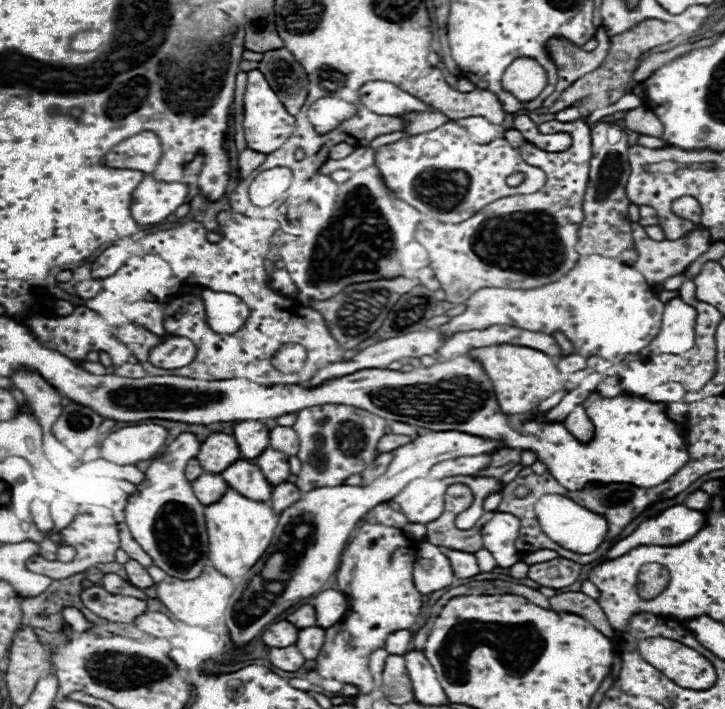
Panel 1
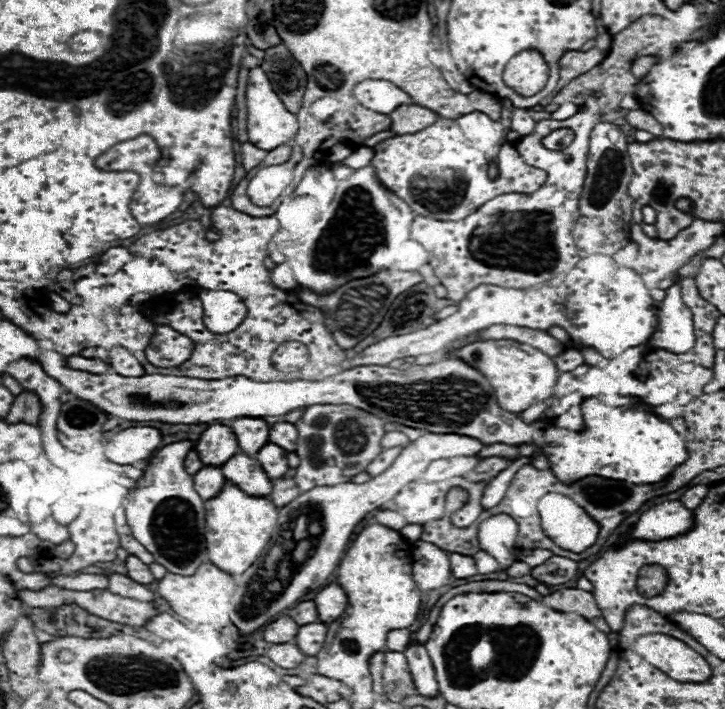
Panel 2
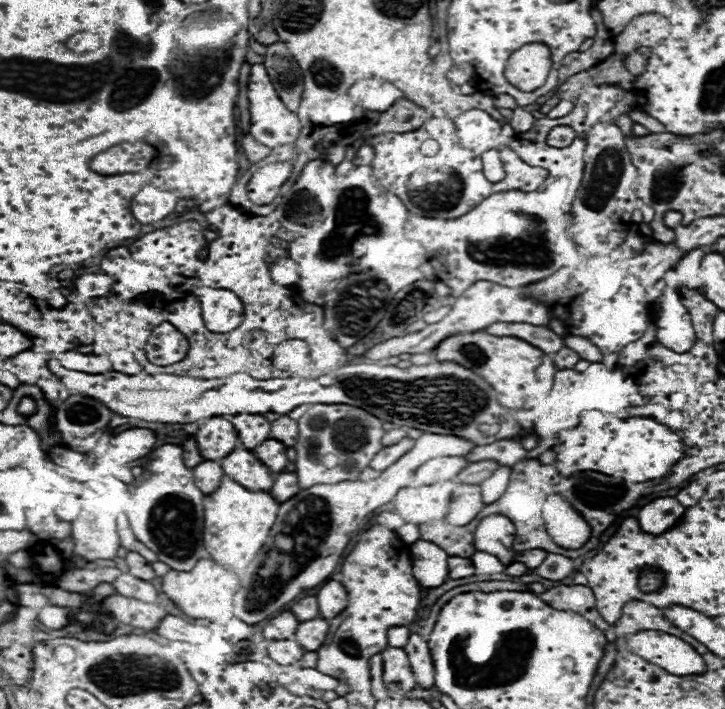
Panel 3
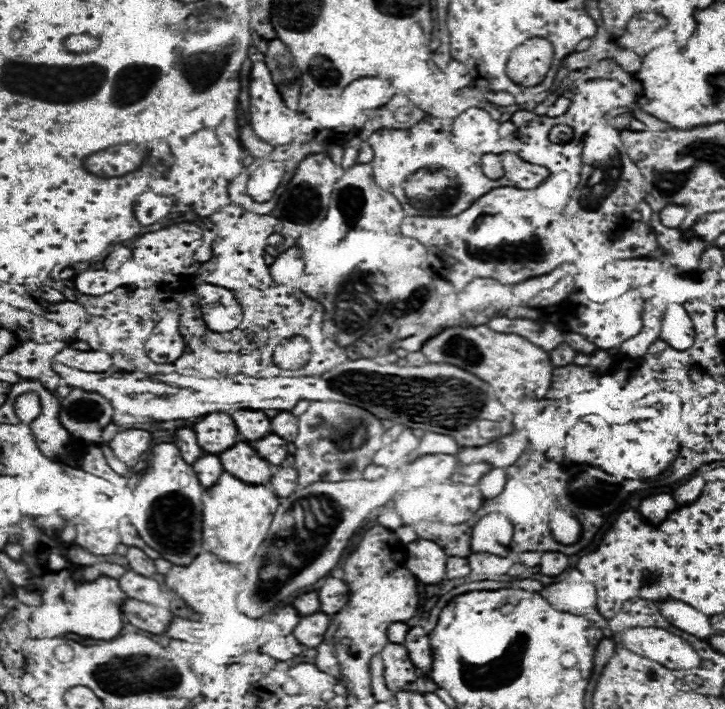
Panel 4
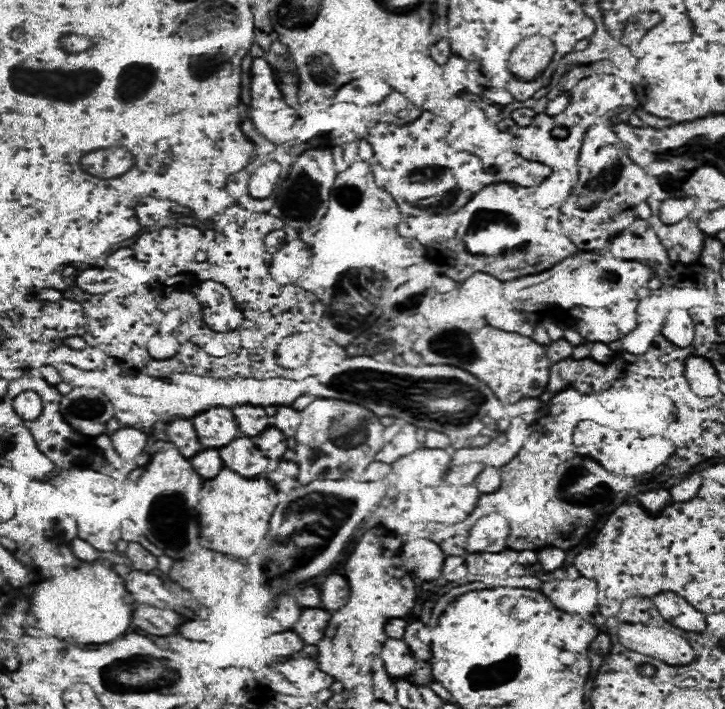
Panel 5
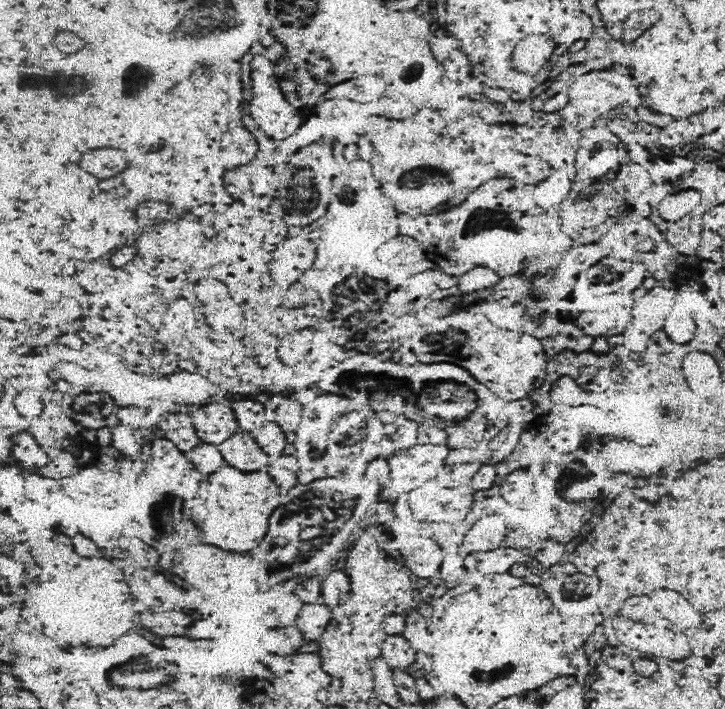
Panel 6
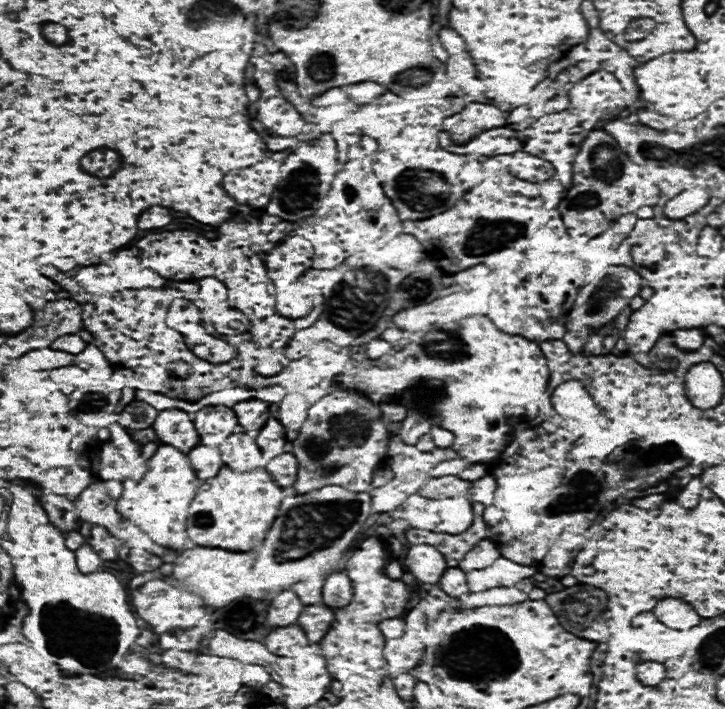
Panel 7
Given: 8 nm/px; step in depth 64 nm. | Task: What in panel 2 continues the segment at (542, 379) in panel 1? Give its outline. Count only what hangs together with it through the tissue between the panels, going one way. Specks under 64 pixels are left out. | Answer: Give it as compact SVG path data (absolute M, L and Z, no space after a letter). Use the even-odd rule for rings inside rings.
M478 340L460 348L460 358L480 370L492 384L498 404L508 412L522 412L536 402L546 400L558 380L558 368L544 352L512 340ZM466 352L466 356L464 356Z

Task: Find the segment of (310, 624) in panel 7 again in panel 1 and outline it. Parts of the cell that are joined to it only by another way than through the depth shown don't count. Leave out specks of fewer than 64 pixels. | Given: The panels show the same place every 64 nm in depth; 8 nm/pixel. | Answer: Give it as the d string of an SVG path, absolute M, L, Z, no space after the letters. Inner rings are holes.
M310 626L310 628L302 628L298 632L298 640L296 640L296 648L302 652L302 656L306 660L314 660L324 644L324 634L326 630L320 626Z

